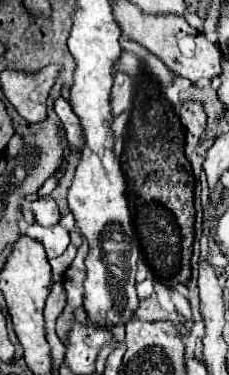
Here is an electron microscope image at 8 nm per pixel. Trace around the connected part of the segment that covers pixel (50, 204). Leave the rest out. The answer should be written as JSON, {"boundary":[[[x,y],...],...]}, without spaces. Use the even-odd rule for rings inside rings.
{"boundary":[[[51,196],[37,198],[35,202],[29,204],[29,208],[31,208],[31,212],[35,214],[35,220],[41,226],[55,226],[59,222],[59,218],[61,218],[59,208],[57,208],[57,202]]]}

